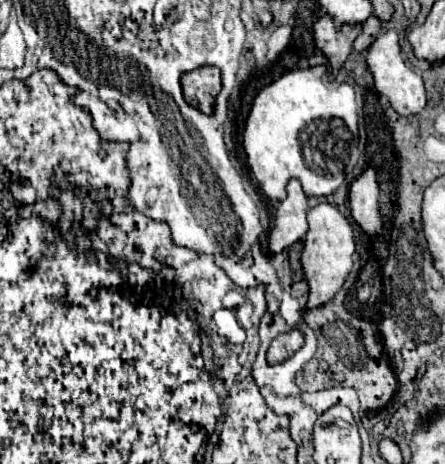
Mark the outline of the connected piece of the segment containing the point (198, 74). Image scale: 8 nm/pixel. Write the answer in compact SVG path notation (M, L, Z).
M205 65L203 69L193 69L191 73L183 73L181 89L189 105L201 109L203 113L211 113L213 101L221 91L219 69L215 69L213 65Z

